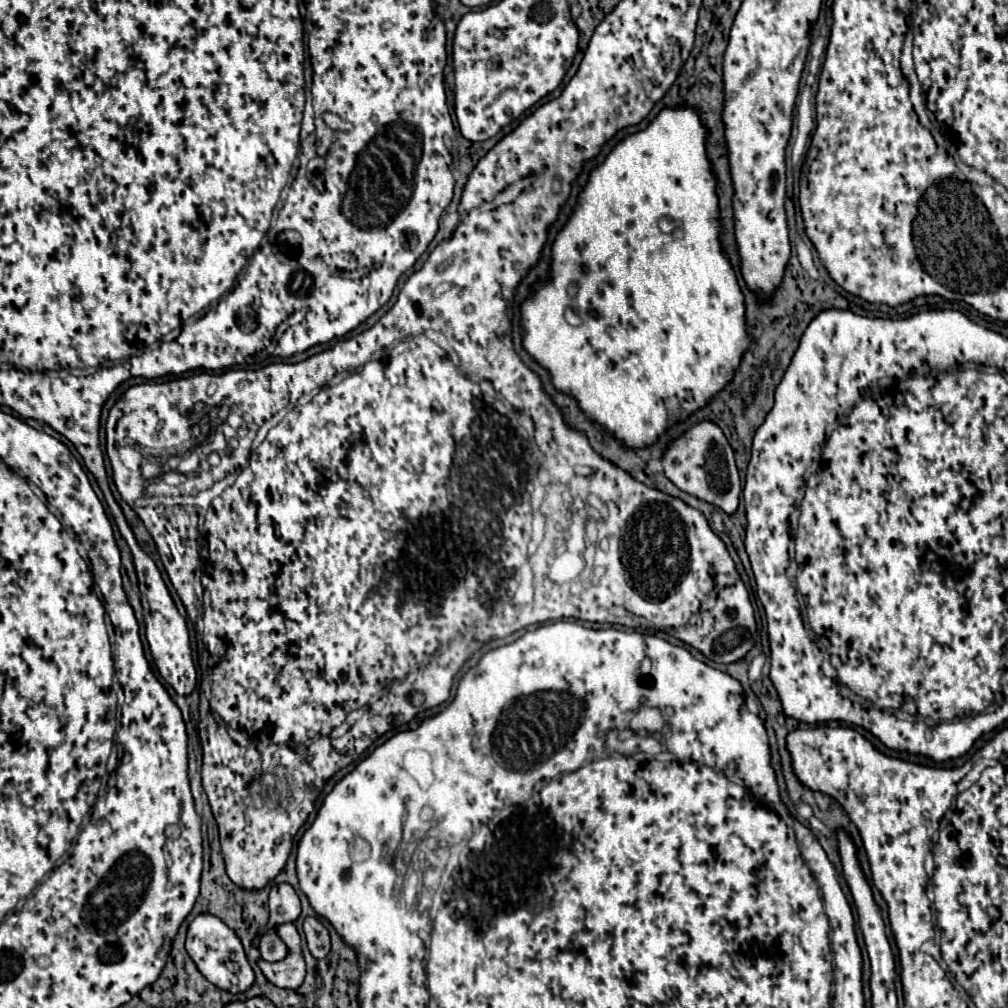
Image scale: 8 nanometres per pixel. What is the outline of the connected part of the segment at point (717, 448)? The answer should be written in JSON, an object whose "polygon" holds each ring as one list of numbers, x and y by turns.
{"polygon":[[699,422,687,430,679,440,675,440,663,456,663,466,667,478,683,492,697,496,699,500,723,510,727,516,733,516,739,506,739,474,733,460,733,450,723,436,721,428,713,422]]}

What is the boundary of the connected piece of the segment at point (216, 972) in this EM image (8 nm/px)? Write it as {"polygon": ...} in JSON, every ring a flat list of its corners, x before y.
{"polygon":[[209,912,195,916,195,920,189,924,185,948,187,948,187,954,191,956,191,960,195,962,195,966,199,968,199,972,221,990,245,992,255,980,255,974,247,962,243,944,239,940,239,936,235,934,235,930]]}

